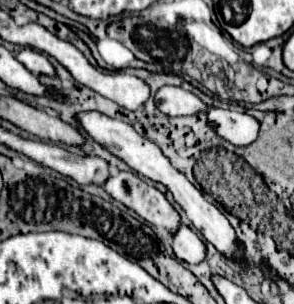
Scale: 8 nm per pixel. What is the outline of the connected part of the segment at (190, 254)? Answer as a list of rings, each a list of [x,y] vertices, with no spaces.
[[[185,224],[173,236],[173,252],[179,260],[187,264],[199,264],[205,260],[205,254],[207,254],[203,240],[193,230],[189,230]]]

